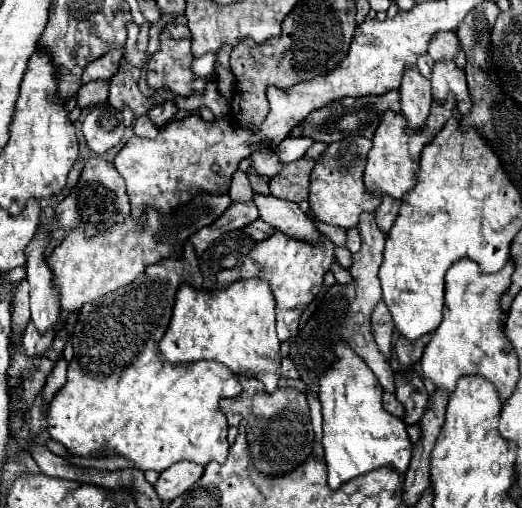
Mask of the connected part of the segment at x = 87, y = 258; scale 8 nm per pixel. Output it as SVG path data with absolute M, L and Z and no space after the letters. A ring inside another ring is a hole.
M199 193L199 197L189 199L187 205L175 207L171 213L163 215L155 211L153 207L145 207L141 219L133 219L127 215L127 219L101 235L85 237L83 227L73 229L61 245L57 245L47 259L49 267L53 269L55 275L55 285L59 287L61 293L61 309L67 313L81 309L89 301L97 301L105 293L125 287L133 283L139 275L143 275L147 265L153 265L161 259L167 259L169 255L175 253L175 243L177 243L177 253L181 251L181 241L185 241L189 235L199 231L205 225L211 225L227 205L231 205L231 197L225 195L211 195L211 193Z

